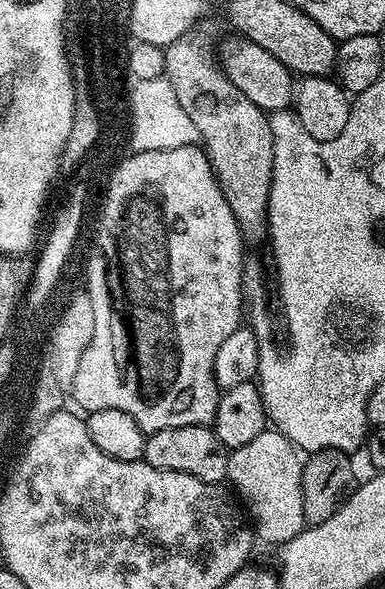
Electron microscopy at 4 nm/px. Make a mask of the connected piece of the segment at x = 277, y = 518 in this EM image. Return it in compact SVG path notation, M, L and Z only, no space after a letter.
M266 428L262 434L255 436L255 440L230 453L228 485L235 494L237 489L236 497L243 506L245 501L244 509L247 514L249 509L252 529L260 541L262 538L265 542L284 544L306 529L301 487L302 465L303 458L297 447L288 442L276 428Z

